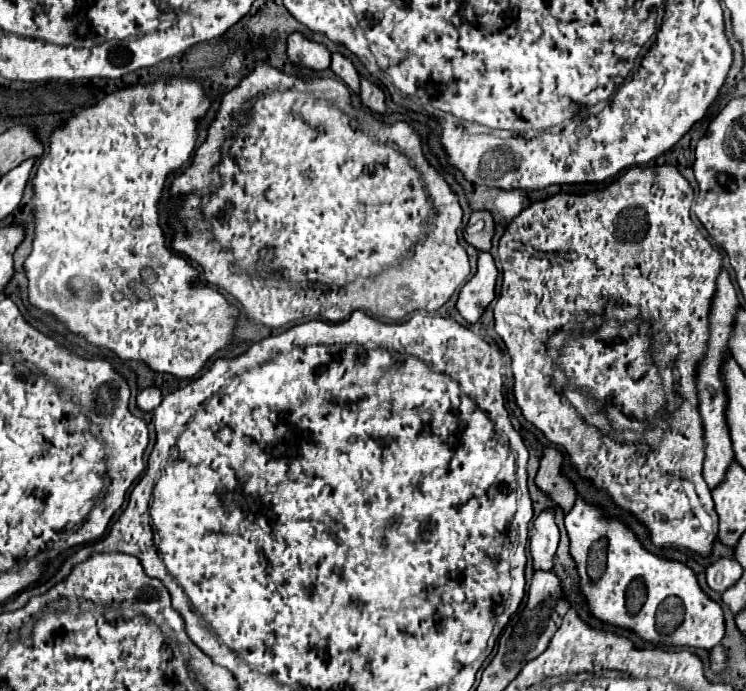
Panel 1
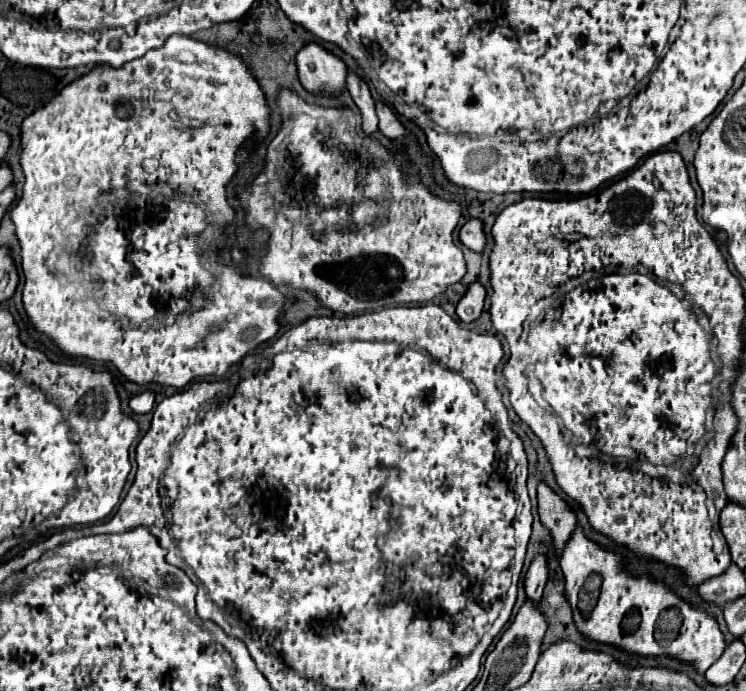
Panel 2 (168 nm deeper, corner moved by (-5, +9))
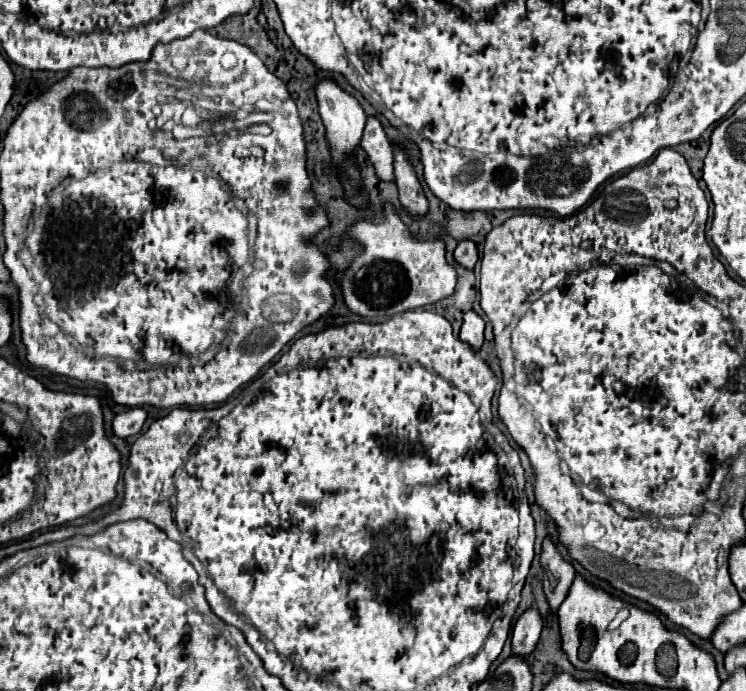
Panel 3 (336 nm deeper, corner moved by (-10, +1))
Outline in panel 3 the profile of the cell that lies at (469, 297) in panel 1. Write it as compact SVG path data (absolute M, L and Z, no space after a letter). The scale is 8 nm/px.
M468 311L464 315L464 323L462 323L458 337L466 345L472 345L472 349L476 349L476 353L478 353L482 343L484 343L484 321L482 321L482 317L476 315L474 311Z

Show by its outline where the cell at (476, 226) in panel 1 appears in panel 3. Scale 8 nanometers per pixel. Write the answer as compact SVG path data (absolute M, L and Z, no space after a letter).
M460 241L454 251L454 259L456 259L456 263L460 263L466 269L474 269L474 265L478 261L476 245L472 241Z

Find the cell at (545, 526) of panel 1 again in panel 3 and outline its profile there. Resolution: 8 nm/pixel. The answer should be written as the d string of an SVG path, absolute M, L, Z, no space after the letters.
M528 609L512 627L512 655L514 657L528 657L540 639L542 619L538 611Z

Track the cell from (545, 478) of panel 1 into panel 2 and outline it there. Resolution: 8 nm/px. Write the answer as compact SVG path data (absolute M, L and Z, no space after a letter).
M541 481L537 487L537 499L539 499L541 523L551 529L553 541L557 545L557 553L561 553L565 541L575 529L577 523L575 513L545 481Z

